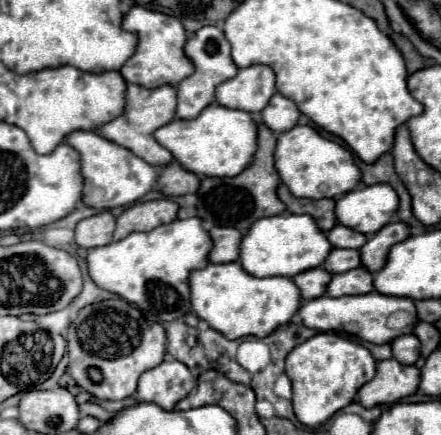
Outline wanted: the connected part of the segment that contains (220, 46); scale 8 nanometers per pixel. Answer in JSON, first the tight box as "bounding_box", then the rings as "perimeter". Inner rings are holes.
{"bounding_box":[175,25,237,119],"perimeter":[[[215,25],[201,27],[193,35],[189,35],[183,51],[191,59],[195,73],[175,85],[175,89],[177,89],[177,111],[175,113],[179,119],[195,119],[207,105],[211,105],[215,101],[215,97],[213,97],[215,87],[237,75],[237,65],[231,63],[229,41],[225,39],[223,29],[219,29]]]}

